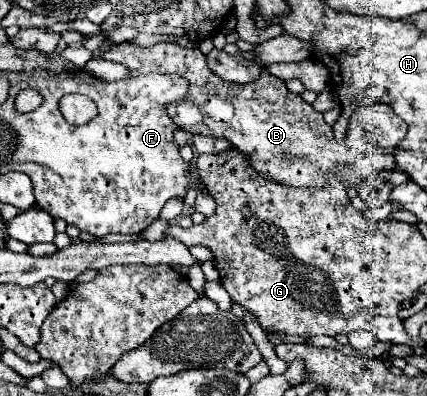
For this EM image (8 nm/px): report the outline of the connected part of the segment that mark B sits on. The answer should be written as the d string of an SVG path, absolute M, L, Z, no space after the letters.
M121 43L121 45L111 45L109 51L105 53L105 59L125 65L129 69L131 77L145 75L145 73L177 73L177 75L185 77L191 85L189 95L181 103L173 103L167 107L167 113L171 115L175 125L191 135L203 133L203 135L213 135L213 137L221 137L221 135L227 137L235 149L239 149L241 153L245 153L251 159L251 165L257 167L257 171L263 177L283 183L283 185L323 187L325 181L319 173L333 171L335 163L349 165L349 169L339 171L339 179L343 181L345 187L355 185L363 179L371 179L377 173L381 173L383 169L395 169L395 149L407 133L405 121L401 121L401 117L397 117L397 113L393 113L393 109L389 109L389 105L367 105L367 107L359 107L351 115L347 141L337 143L331 133L331 127L323 121L323 115L319 111L315 111L313 105L305 103L301 99L301 95L291 93L285 87L283 79L277 79L263 69L259 79L253 83L247 83L247 85L221 81L221 77L217 77L207 67L207 63L201 61L201 51L197 47L185 49L177 43L157 43L153 47L137 47L131 43Z

